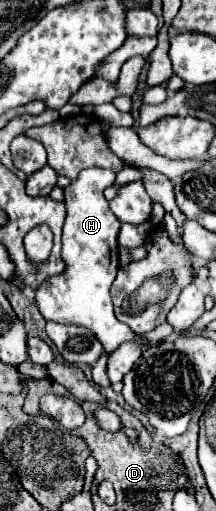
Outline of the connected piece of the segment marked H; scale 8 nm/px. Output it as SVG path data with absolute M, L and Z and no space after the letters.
M86 168L78 174L70 186L64 188L66 196L66 222L62 232L62 260L66 262L66 270L58 276L48 278L36 290L36 304L42 312L44 320L52 320L58 324L76 324L86 326L96 340L110 354L124 342L148 344L148 340L134 334L126 324L116 320L110 300L110 286L120 268L118 256L118 232L120 222L108 208L108 200L104 198L104 190L114 184L116 172L104 168Z

